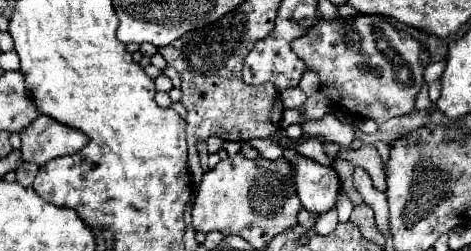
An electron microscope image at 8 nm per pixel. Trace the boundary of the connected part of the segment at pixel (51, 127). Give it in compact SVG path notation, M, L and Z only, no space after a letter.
M39 115L19 135L21 159L35 165L45 165L47 161L61 155L73 155L81 151L89 141L81 131L45 115Z

